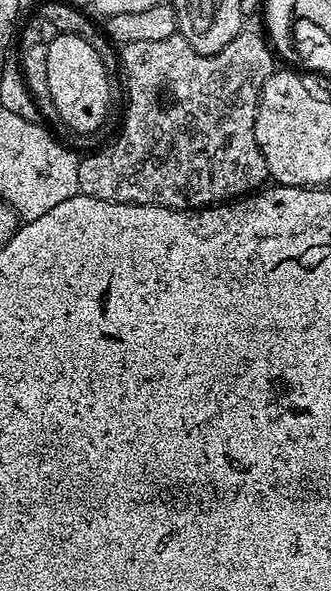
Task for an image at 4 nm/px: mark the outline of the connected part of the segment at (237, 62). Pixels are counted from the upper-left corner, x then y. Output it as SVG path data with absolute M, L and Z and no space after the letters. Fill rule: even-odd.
M250 28L243 29L242 33L235 36L220 52L215 54L201 54L188 44L188 40L181 34L168 36L168 40L144 40L140 44L128 44L121 47L122 70L126 73L126 94L130 97L130 103L126 106L126 123L118 134L118 139L107 150L99 154L90 154L83 157L78 163L78 193L87 194L100 200L109 202L134 202L137 206L169 206L176 210L188 210L191 208L205 208L215 204L225 203L227 200L237 200L245 195L261 191L267 185L270 173L268 164L256 144L256 112L260 92L268 80L268 76L276 69L276 55L271 49L270 43L261 33ZM162 90L170 93L170 99L162 106Z

